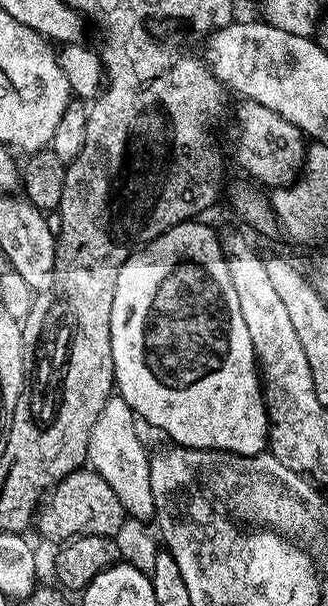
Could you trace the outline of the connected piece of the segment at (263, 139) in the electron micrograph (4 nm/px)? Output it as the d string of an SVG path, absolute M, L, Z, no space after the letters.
M245 101L242 109L237 113L237 161L254 177L254 182L262 181L265 185L272 187L284 187L292 185L302 172L305 163L305 150L307 138L295 123L287 123L283 115L271 111L271 107L263 107L254 101Z

